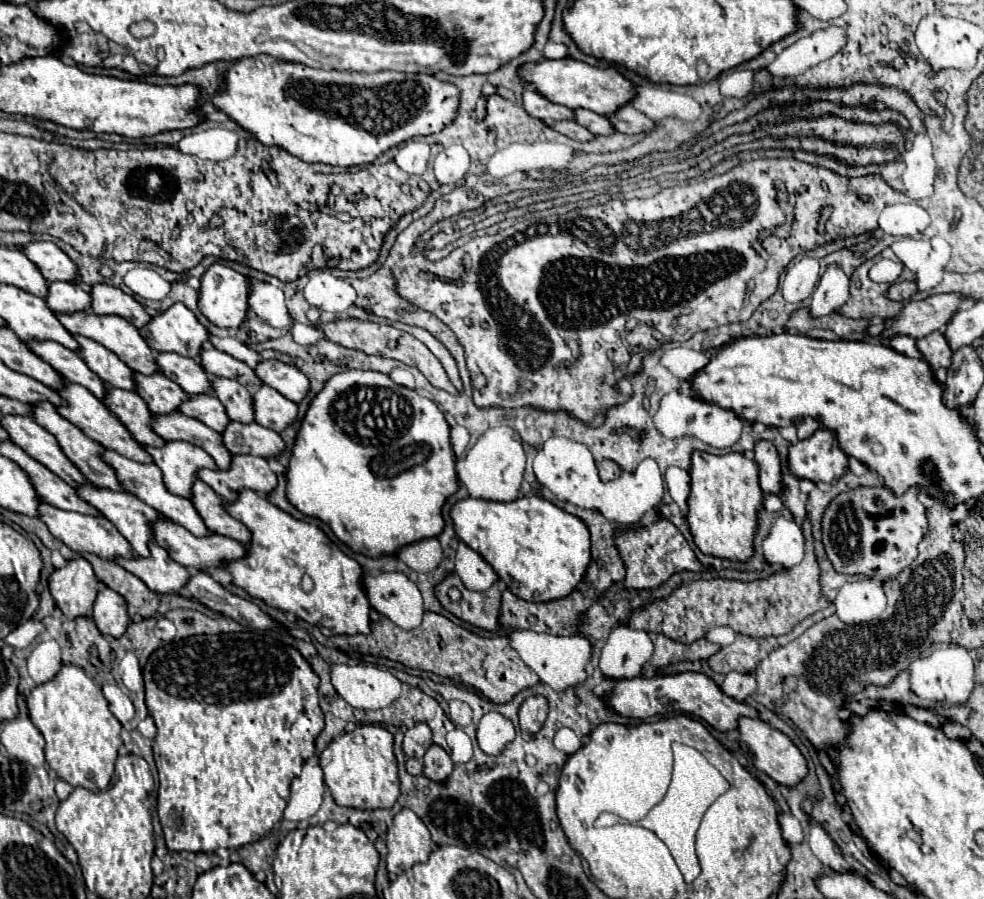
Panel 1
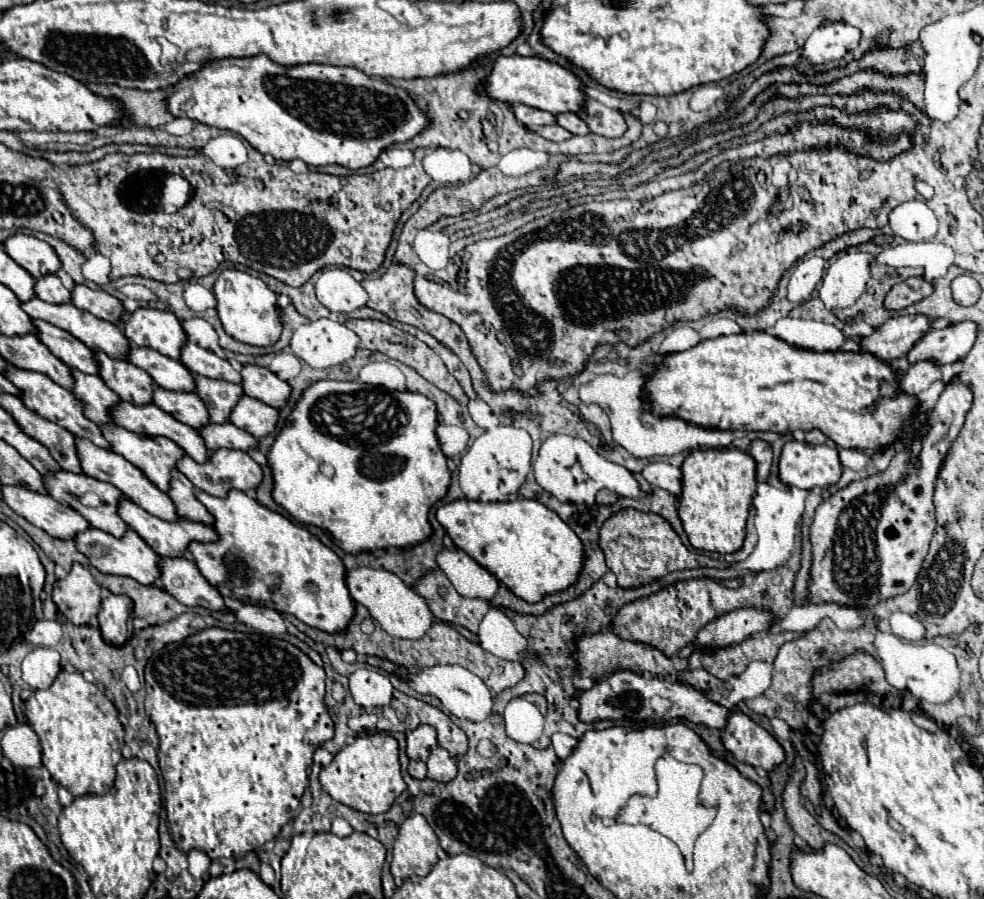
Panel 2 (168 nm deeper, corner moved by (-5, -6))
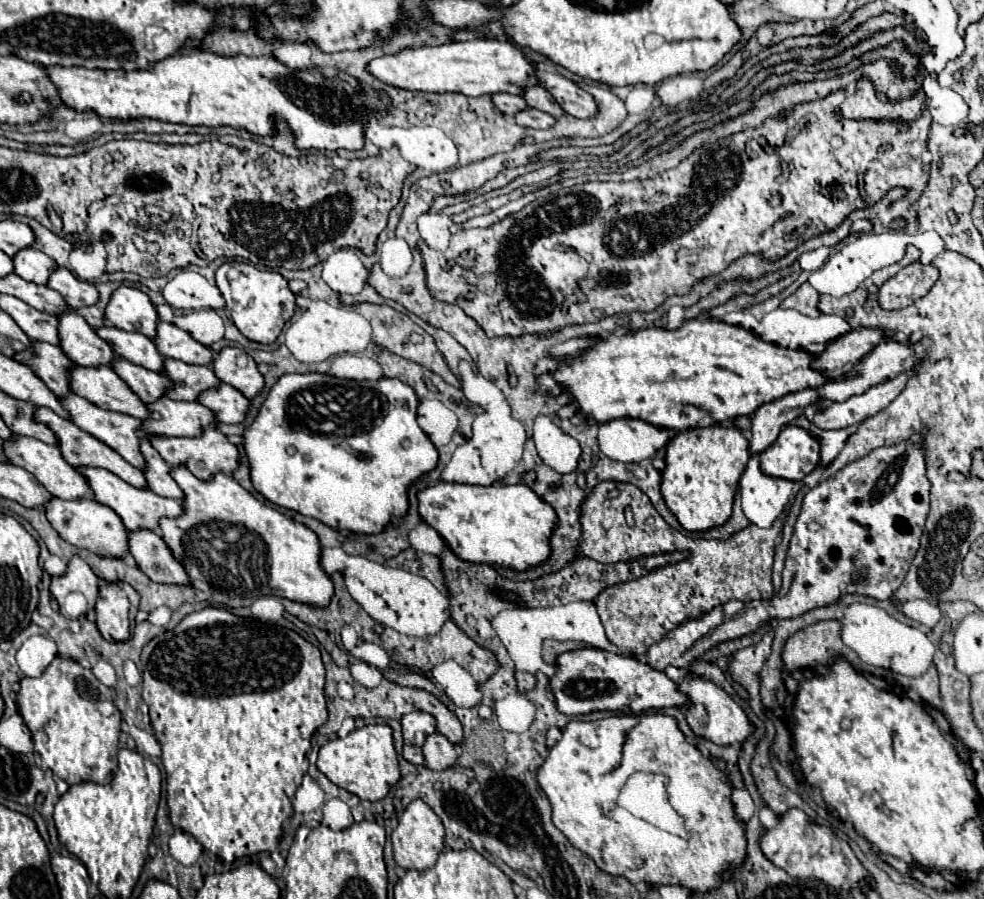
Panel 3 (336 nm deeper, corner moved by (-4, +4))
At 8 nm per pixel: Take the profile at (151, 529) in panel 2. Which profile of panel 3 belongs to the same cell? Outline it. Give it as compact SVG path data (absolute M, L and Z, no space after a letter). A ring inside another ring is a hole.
M77 467L85 477L89 487L95 493L95 501L107 505L109 509L113 509L125 523L127 529L151 529L157 531L159 529L159 517L179 517L179 513L183 513L183 507L177 499L165 499L155 495L153 491L141 491L129 483L125 483L123 479L119 479L117 475L113 475L107 469L93 469L93 467Z

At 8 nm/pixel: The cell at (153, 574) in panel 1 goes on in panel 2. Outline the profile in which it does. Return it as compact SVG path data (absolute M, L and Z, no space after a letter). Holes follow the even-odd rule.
M88 527L84 533L78 533L74 537L74 541L76 541L76 549L80 553L84 553L90 559L90 563L102 573L132 577L138 583L148 583L148 585L152 585L152 581L156 579L156 559L158 559L158 555L132 529L128 529L122 537L114 537L114 535L110 535L106 531L100 531L96 527Z

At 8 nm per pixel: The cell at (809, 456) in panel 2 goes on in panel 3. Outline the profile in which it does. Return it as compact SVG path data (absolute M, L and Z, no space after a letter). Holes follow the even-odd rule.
M787 425L777 441L761 453L761 469L771 477L801 481L821 465L821 445L807 429Z

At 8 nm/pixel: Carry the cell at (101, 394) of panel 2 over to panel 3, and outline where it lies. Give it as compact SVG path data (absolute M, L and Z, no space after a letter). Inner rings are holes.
M33 341L31 351L17 353L15 361L31 365L55 395L67 397L69 393L73 393L71 369L75 369L75 363L63 353L63 349L49 343Z

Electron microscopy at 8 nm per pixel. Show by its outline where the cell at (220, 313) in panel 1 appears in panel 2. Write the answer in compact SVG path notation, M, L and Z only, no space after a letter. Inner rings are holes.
M224 269L214 283L214 295L218 299L218 317L230 337L258 347L272 347L280 339L282 321L276 305L276 293L268 289L262 279L238 269Z

